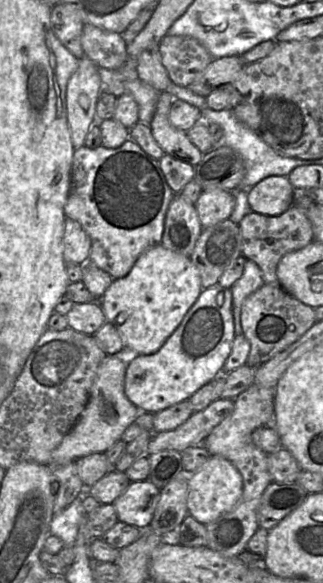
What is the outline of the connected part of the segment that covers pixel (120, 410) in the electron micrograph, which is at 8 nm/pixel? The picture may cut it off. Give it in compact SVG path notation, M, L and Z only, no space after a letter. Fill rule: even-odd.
M109 354L101 361L84 410L52 454L52 467L76 461L90 454L106 452L121 439L125 429L141 412L124 393L127 359L127 356L121 354Z

